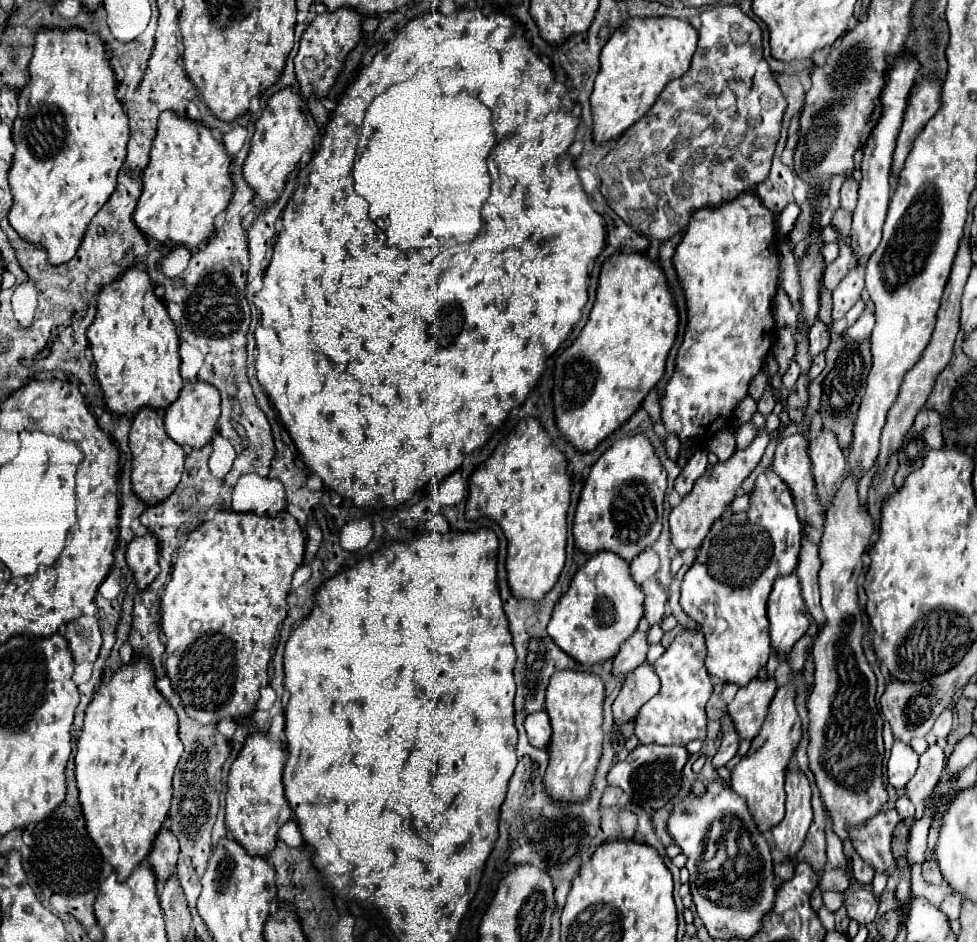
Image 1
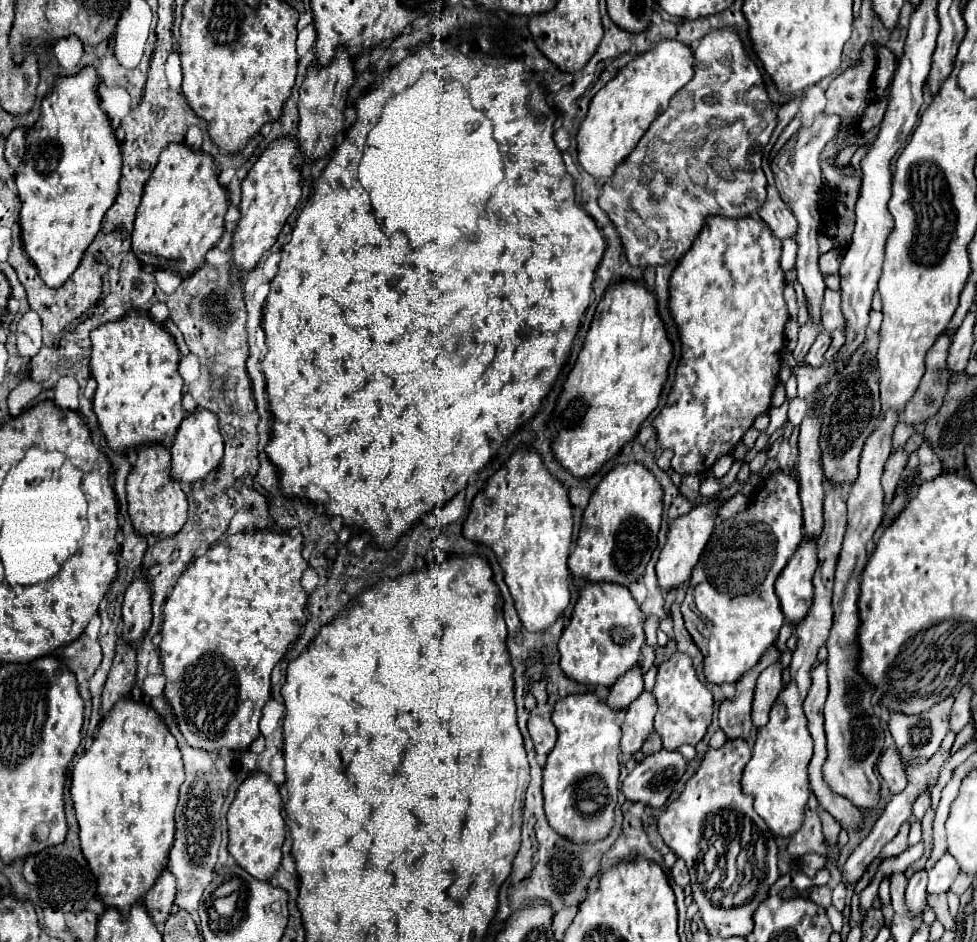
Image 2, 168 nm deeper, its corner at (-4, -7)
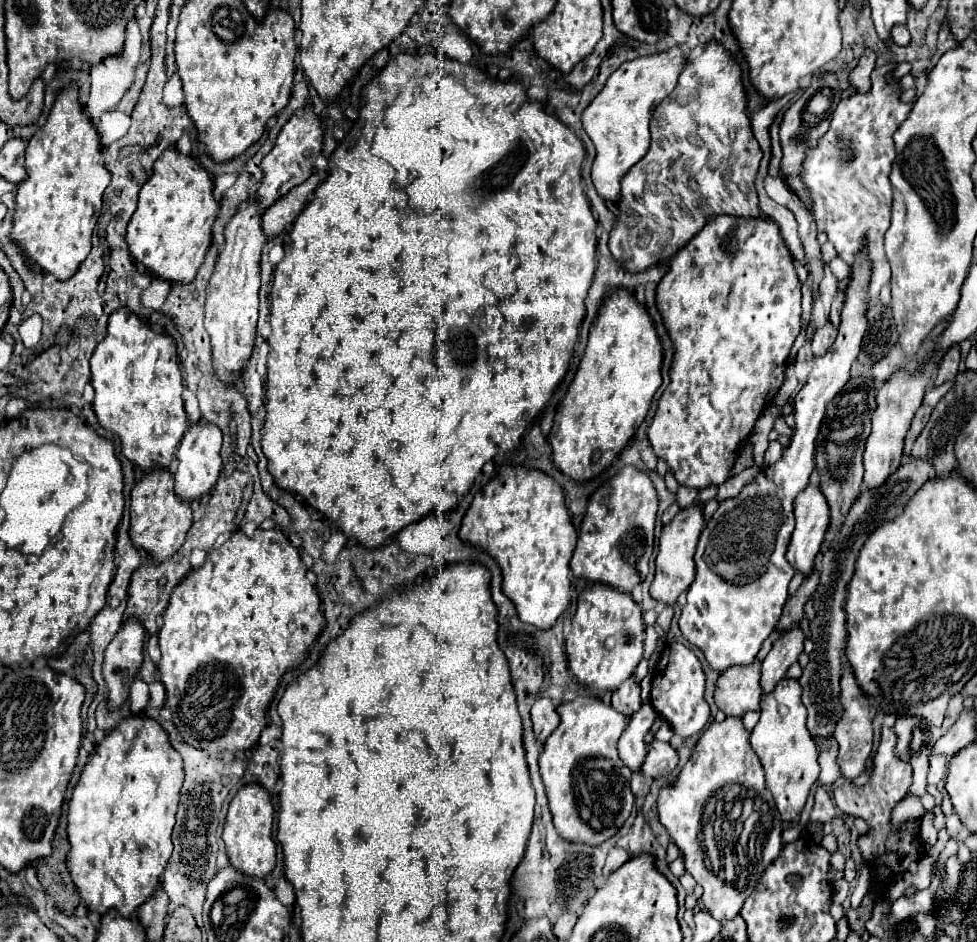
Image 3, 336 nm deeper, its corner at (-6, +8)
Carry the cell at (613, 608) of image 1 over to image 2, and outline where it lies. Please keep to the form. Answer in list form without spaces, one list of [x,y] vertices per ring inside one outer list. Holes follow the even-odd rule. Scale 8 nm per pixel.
[[[587,582],[579,590],[579,600],[573,608],[571,620],[559,638],[561,668],[581,684],[611,686],[623,672],[639,662],[645,618],[631,596],[629,588],[613,582]]]

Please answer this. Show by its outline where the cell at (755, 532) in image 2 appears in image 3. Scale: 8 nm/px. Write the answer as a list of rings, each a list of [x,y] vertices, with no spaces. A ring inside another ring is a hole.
[[[859,255],[853,267],[853,281],[847,289],[839,335],[825,355],[809,361],[811,373],[793,401],[795,431],[781,459],[775,465],[761,469],[737,497],[721,501],[699,537],[695,553],[697,573],[687,591],[687,605],[679,617],[679,629],[691,645],[703,651],[711,669],[719,673],[731,665],[751,665],[763,641],[773,633],[781,617],[787,601],[787,589],[795,575],[795,569],[785,557],[795,529],[793,503],[815,469],[815,439],[819,435],[827,403],[849,381],[849,369],[861,349],[867,327],[865,293],[869,273],[869,261],[865,255]]]

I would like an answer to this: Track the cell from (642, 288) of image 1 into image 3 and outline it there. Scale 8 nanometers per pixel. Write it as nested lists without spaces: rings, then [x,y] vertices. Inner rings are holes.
[[[621,289],[621,293],[613,293],[613,297],[609,297],[605,305],[601,305],[599,315],[591,325],[589,343],[579,371],[569,385],[567,395],[555,417],[555,433],[549,433],[547,437],[553,451],[553,463],[561,473],[571,477],[573,481],[585,483],[601,475],[613,463],[613,459],[629,445],[635,431],[647,417],[651,399],[661,387],[661,361],[661,341],[657,333],[653,333],[653,323],[649,321],[649,313],[645,313],[645,307],[637,303],[633,293],[625,293],[625,289]]]

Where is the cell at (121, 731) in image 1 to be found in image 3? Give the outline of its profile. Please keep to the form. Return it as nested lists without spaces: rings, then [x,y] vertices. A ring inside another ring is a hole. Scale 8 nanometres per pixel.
[[[129,715],[121,719],[119,727],[95,747],[77,787],[73,789],[67,815],[67,837],[71,845],[67,853],[67,867],[81,903],[89,913],[97,911],[99,915],[105,915],[111,909],[117,909],[121,917],[129,919],[137,907],[155,893],[173,851],[171,833],[181,783],[183,761],[177,757],[161,725],[149,717]]]

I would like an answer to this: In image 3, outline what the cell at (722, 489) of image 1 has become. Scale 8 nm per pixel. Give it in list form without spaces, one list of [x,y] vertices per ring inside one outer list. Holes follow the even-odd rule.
[[[689,507],[683,509],[675,515],[675,519],[663,527],[661,539],[659,539],[659,555],[657,555],[657,569],[655,569],[655,579],[649,587],[649,593],[655,601],[665,603],[665,605],[675,605],[677,597],[689,589],[689,585],[695,579],[695,563],[693,563],[693,555],[695,555],[695,547],[697,547],[697,539],[701,535],[703,529],[703,509],[701,507]]]

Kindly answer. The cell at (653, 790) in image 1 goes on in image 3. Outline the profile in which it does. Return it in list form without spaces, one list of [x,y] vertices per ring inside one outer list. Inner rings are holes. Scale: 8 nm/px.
[[[655,739],[649,745],[649,753],[647,753],[647,759],[643,763],[641,773],[649,775],[653,779],[659,779],[659,777],[669,775],[677,767],[677,763],[679,763],[677,751],[667,741],[657,741]]]

